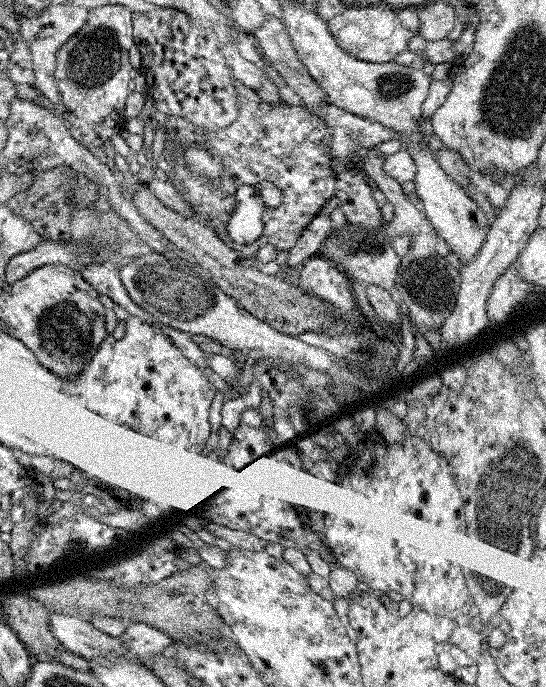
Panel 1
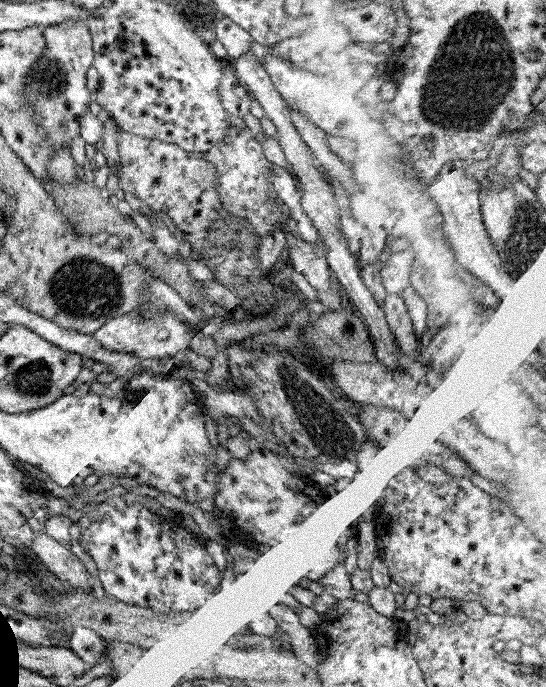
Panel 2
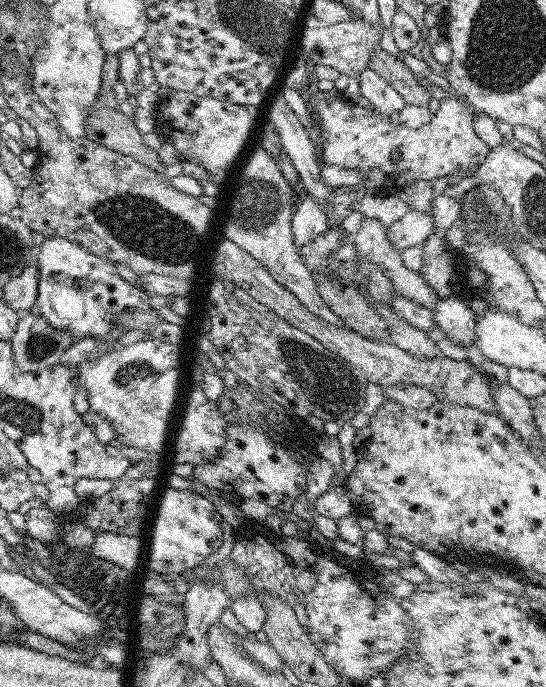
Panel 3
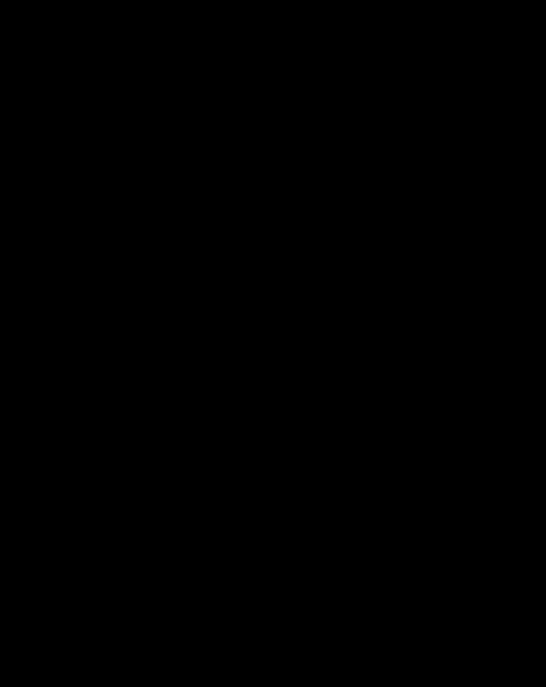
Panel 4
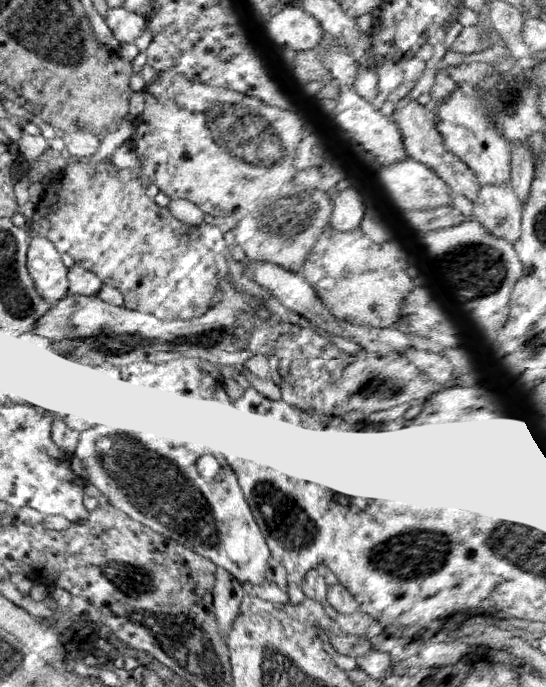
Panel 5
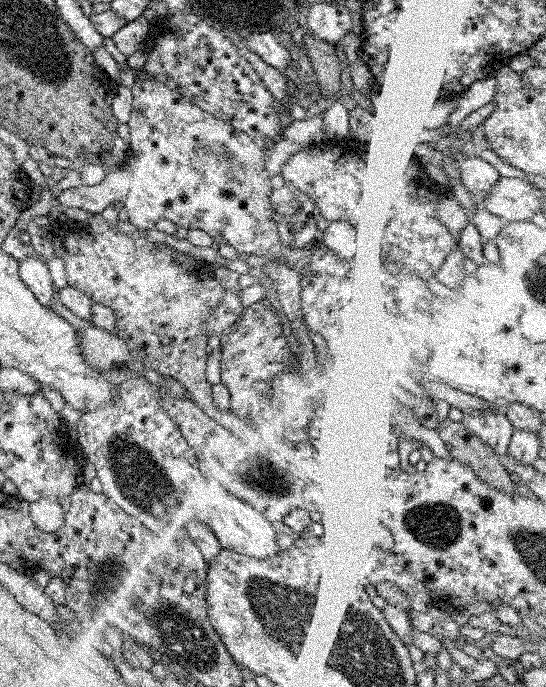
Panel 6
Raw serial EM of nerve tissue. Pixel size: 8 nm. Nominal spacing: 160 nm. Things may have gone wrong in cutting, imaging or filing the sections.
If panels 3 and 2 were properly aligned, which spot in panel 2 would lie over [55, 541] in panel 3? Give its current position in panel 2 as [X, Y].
[38, 561]

